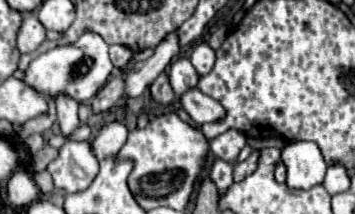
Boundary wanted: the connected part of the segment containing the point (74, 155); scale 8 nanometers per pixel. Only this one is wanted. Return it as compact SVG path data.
M68 141L60 147L58 159L48 165L48 173L54 179L54 187L62 193L84 191L98 175L98 161L88 141Z

